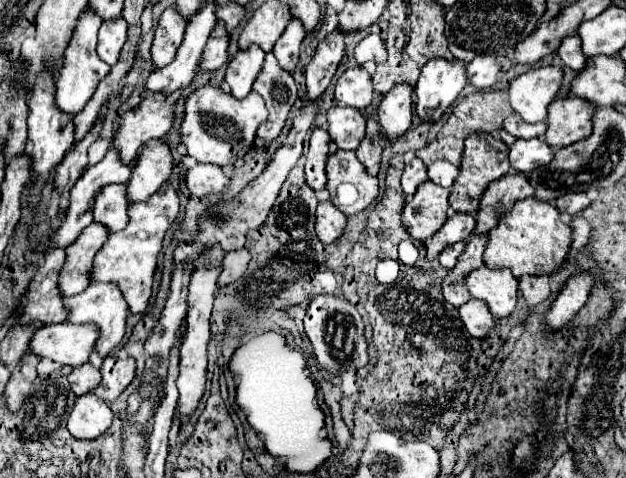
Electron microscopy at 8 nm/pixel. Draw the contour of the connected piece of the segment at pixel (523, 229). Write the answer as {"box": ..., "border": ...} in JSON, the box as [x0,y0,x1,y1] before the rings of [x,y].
{"box":[484,197,572,277],"border":[[[536,197],[514,203],[510,211],[498,213],[498,225],[486,233],[488,243],[484,249],[486,267],[506,267],[514,277],[522,275],[550,275],[558,271],[572,243],[572,229],[560,219],[554,205],[538,201]]]}

